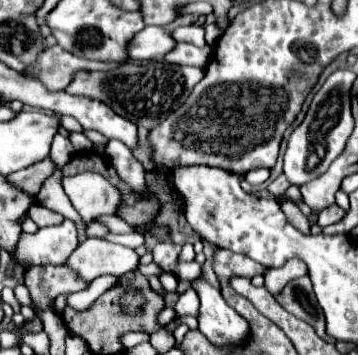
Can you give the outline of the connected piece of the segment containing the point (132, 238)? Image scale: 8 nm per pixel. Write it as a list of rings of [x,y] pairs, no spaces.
[[[108,233],[104,239],[111,243],[120,244],[134,250],[143,246],[145,243],[144,236],[139,233],[124,235]]]

